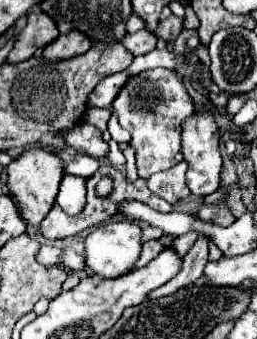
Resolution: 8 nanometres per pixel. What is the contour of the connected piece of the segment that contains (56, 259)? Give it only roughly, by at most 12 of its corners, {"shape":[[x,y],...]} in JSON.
{"shape":[[43,245],[37,261],[45,267],[73,271],[61,261],[63,249]]}

